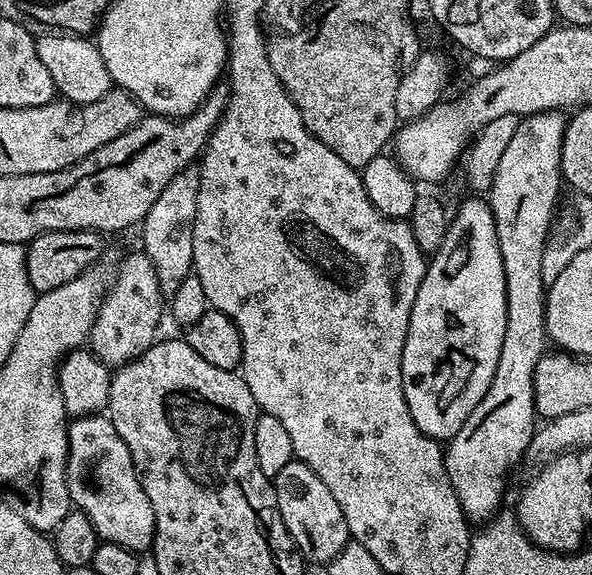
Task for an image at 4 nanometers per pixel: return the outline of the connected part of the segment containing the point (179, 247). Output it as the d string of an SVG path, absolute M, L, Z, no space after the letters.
M192 164L182 174L173 176L169 184L165 184L165 192L157 196L153 208L149 208L141 223L141 250L149 256L157 272L157 284L161 284L161 292L165 296L175 294L177 288L181 288L181 280L185 280L193 272L193 224L197 216L198 191L199 167Z

